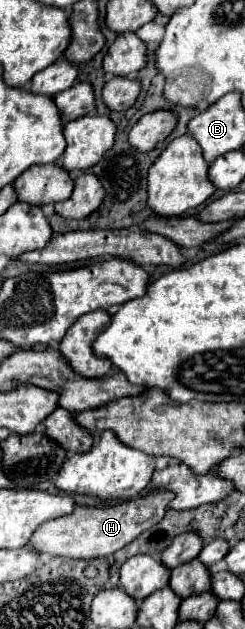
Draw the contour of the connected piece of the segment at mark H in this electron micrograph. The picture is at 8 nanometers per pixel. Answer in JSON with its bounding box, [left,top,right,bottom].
[30,491,174,559]

